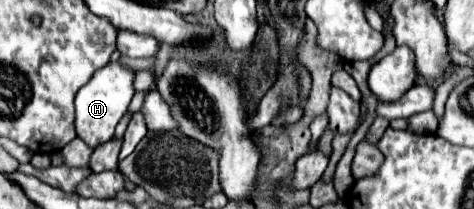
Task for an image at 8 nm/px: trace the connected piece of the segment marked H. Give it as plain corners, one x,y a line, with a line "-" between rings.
120,60
108,62
94,74
88,84
84,84
76,94
76,134
82,138
90,148
110,140
114,136
114,128
120,118
126,114
130,100
134,96
134,70

